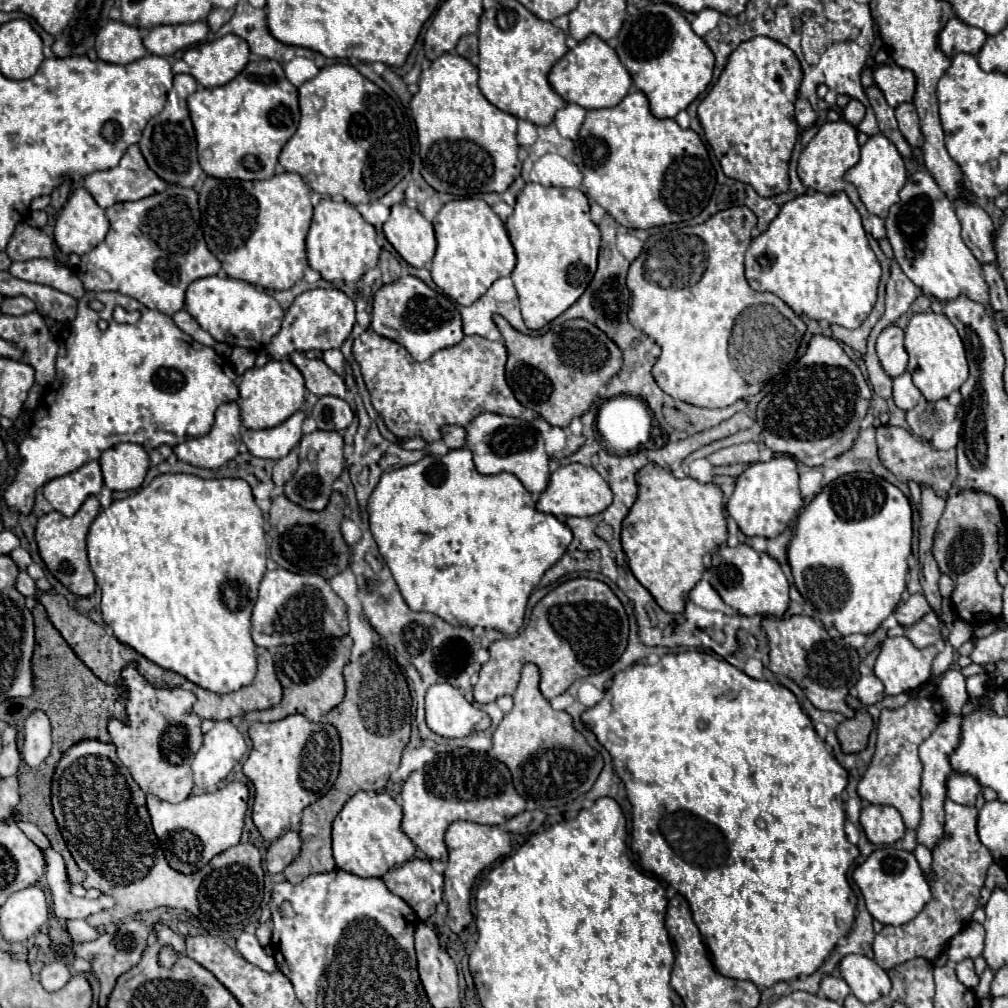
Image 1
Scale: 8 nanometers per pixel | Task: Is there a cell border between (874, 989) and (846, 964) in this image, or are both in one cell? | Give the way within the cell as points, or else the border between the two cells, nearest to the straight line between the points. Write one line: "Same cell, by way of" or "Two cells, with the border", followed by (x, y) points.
Same cell, by way of (868, 986), (868, 971)

